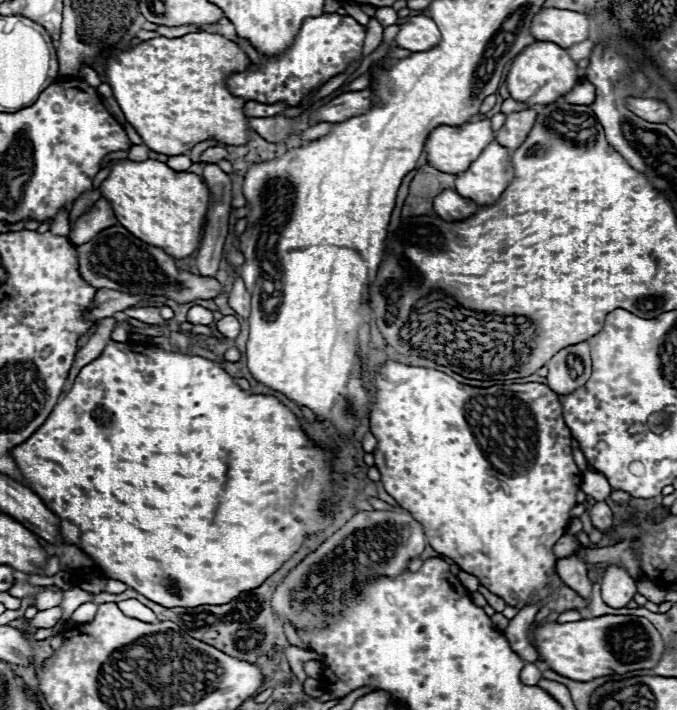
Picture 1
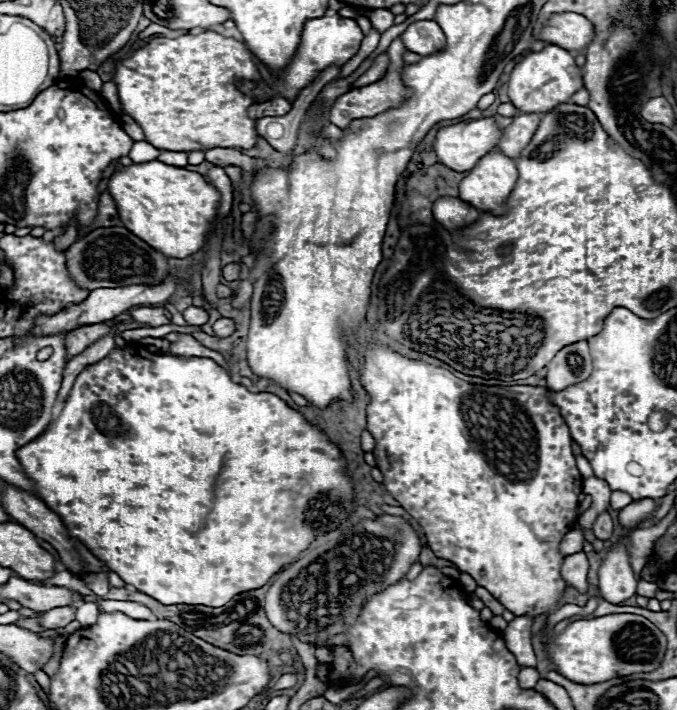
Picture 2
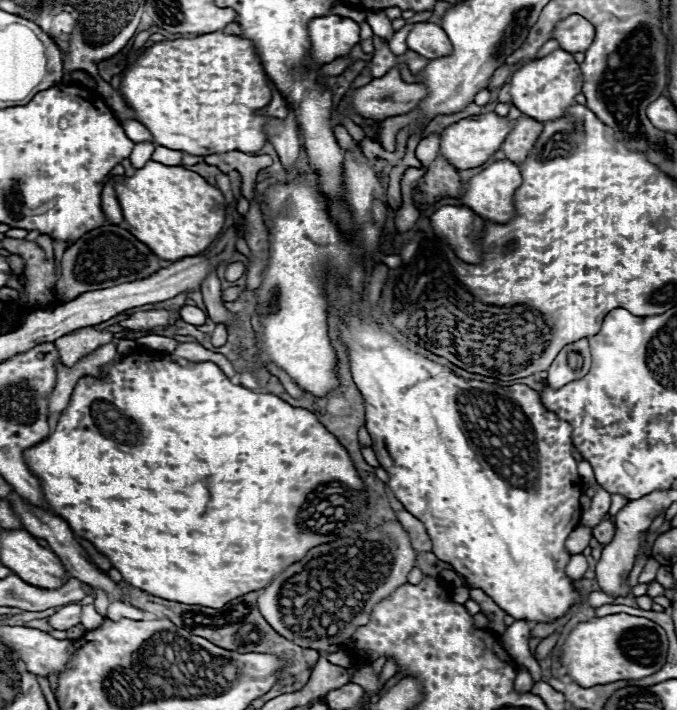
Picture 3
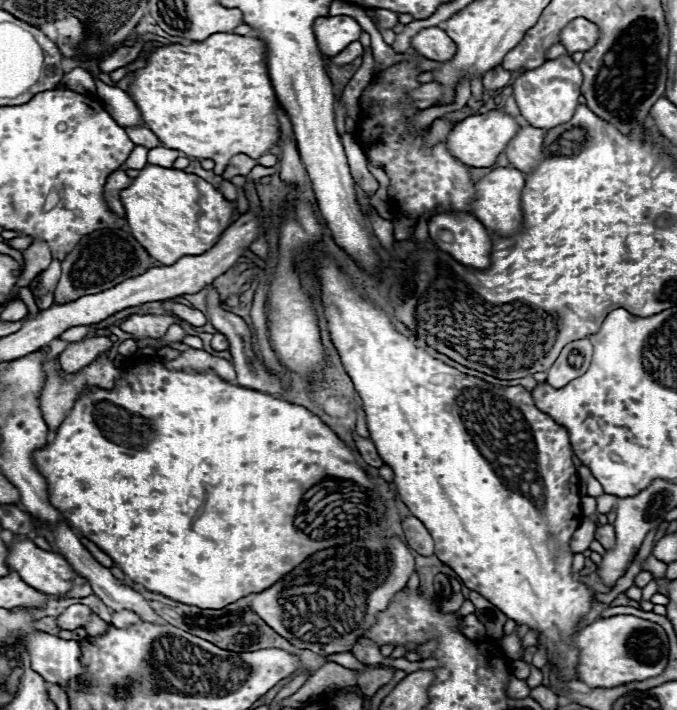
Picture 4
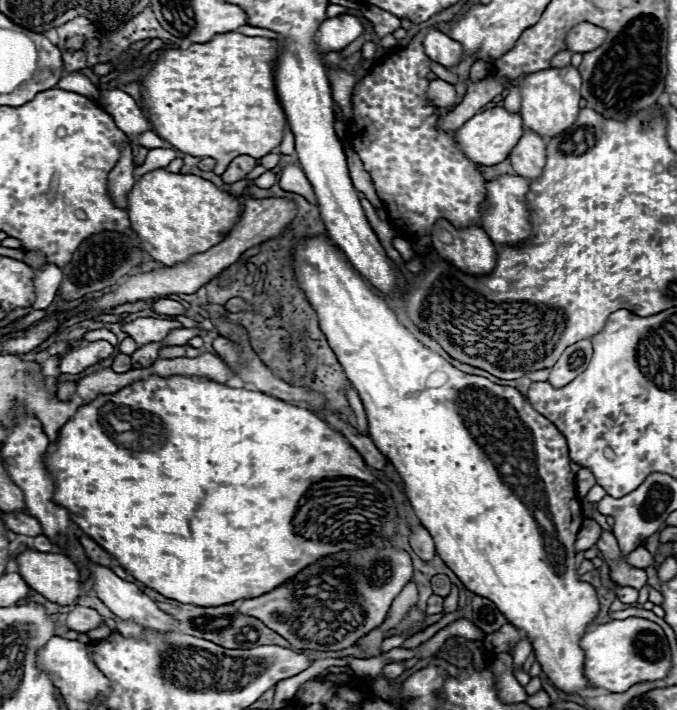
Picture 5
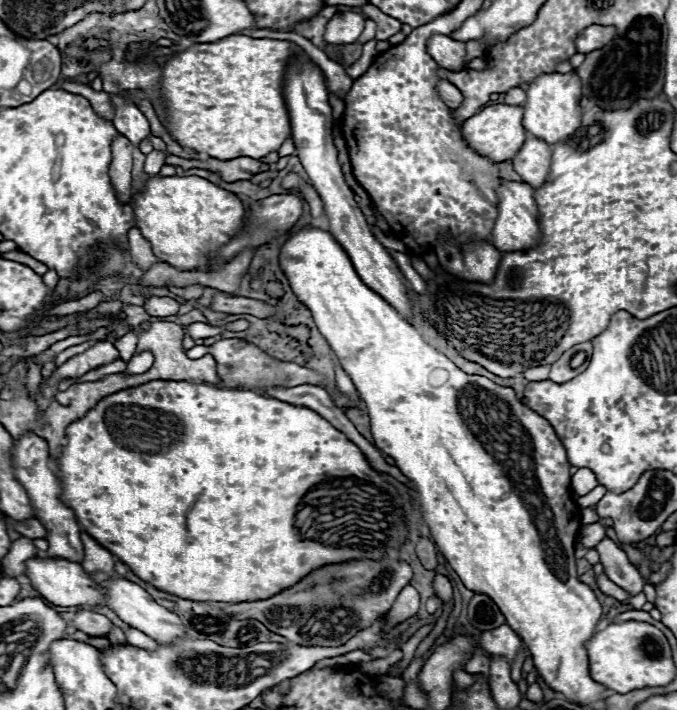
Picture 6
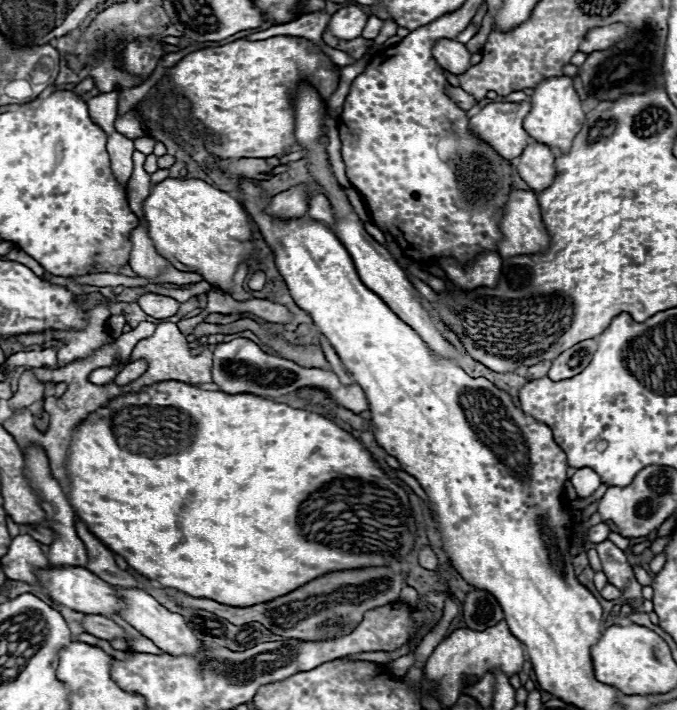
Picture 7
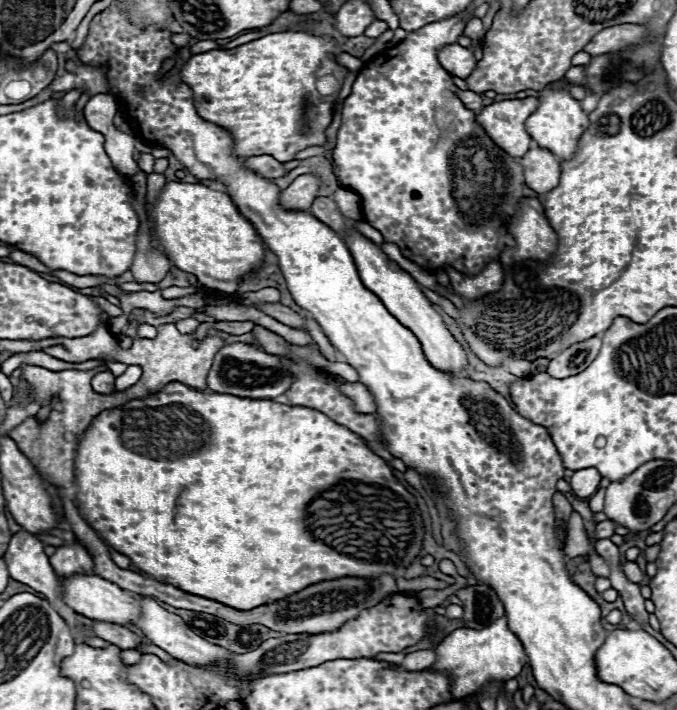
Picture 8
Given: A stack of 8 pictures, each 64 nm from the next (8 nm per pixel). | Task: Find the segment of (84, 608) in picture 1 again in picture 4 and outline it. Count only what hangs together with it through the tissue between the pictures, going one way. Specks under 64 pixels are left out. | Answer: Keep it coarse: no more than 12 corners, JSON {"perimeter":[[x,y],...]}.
{"perimeter":[[92,613],[86,624],[88,636],[100,636],[108,624]]}

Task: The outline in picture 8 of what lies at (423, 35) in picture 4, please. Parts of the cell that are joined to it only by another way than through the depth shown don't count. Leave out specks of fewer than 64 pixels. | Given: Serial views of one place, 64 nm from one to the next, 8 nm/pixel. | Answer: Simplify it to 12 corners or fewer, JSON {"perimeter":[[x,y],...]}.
{"perimeter":[[448,44],[438,52],[440,64],[458,78],[476,68],[472,50]]}

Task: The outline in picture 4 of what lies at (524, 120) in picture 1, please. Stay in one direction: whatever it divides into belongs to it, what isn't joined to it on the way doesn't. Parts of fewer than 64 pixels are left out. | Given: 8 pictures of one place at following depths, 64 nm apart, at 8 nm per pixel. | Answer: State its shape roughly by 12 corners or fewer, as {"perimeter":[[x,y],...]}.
{"perimeter":[[524,124],[506,148],[524,174],[538,168],[542,130]]}

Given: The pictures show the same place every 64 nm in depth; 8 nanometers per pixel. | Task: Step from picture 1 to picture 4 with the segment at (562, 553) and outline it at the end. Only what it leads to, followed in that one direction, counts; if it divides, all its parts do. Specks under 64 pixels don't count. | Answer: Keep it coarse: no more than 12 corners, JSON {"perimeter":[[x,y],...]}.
{"perimeter":[[582,520],[570,542],[574,552],[590,548],[596,524]]}

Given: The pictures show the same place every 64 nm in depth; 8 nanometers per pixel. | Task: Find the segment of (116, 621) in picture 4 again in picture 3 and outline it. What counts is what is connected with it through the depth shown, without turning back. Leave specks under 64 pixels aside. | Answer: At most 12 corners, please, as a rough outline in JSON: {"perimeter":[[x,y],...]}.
{"perimeter":[[130,604],[108,606],[110,620],[142,620],[146,612]]}

